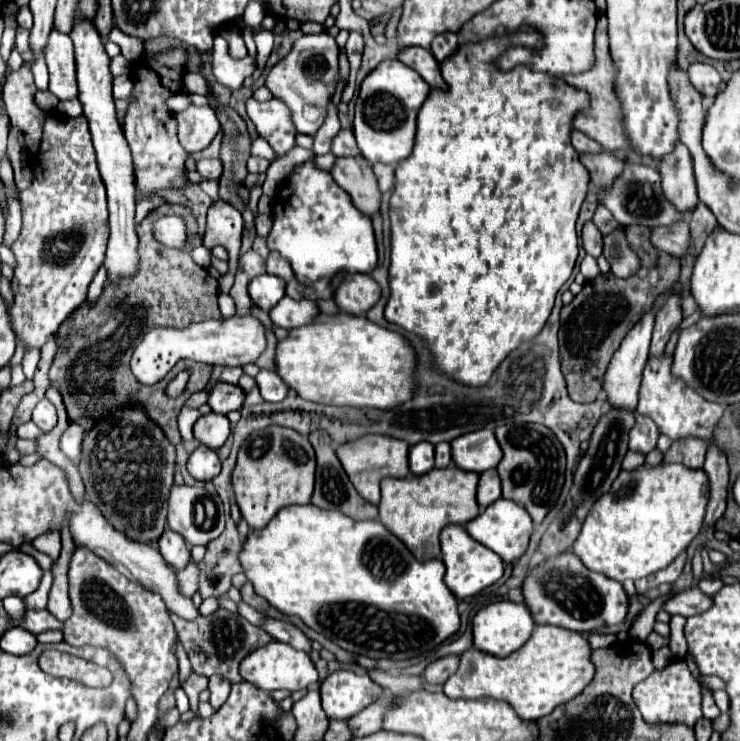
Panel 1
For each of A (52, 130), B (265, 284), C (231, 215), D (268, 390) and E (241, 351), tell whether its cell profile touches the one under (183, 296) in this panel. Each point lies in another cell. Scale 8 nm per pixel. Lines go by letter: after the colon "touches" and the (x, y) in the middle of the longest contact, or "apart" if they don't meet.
A: touches (69, 316)
B: apart
C: touches (218, 286)
D: apart
E: touches (178, 361)

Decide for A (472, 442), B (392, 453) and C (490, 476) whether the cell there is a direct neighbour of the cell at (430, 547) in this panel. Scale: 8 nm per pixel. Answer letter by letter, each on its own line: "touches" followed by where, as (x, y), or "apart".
A: touches (465, 469)
B: touches (388, 477)
C: touches (476, 493)

